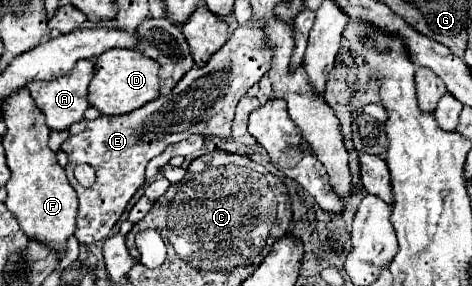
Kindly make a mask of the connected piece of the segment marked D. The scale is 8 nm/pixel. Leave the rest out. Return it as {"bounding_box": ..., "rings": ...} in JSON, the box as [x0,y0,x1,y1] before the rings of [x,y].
{"bounding_box":[89,55,159,115],"rings":[[[101,55],[95,61],[95,77],[89,85],[89,103],[103,115],[123,115],[159,97],[159,69],[147,55]]]}

